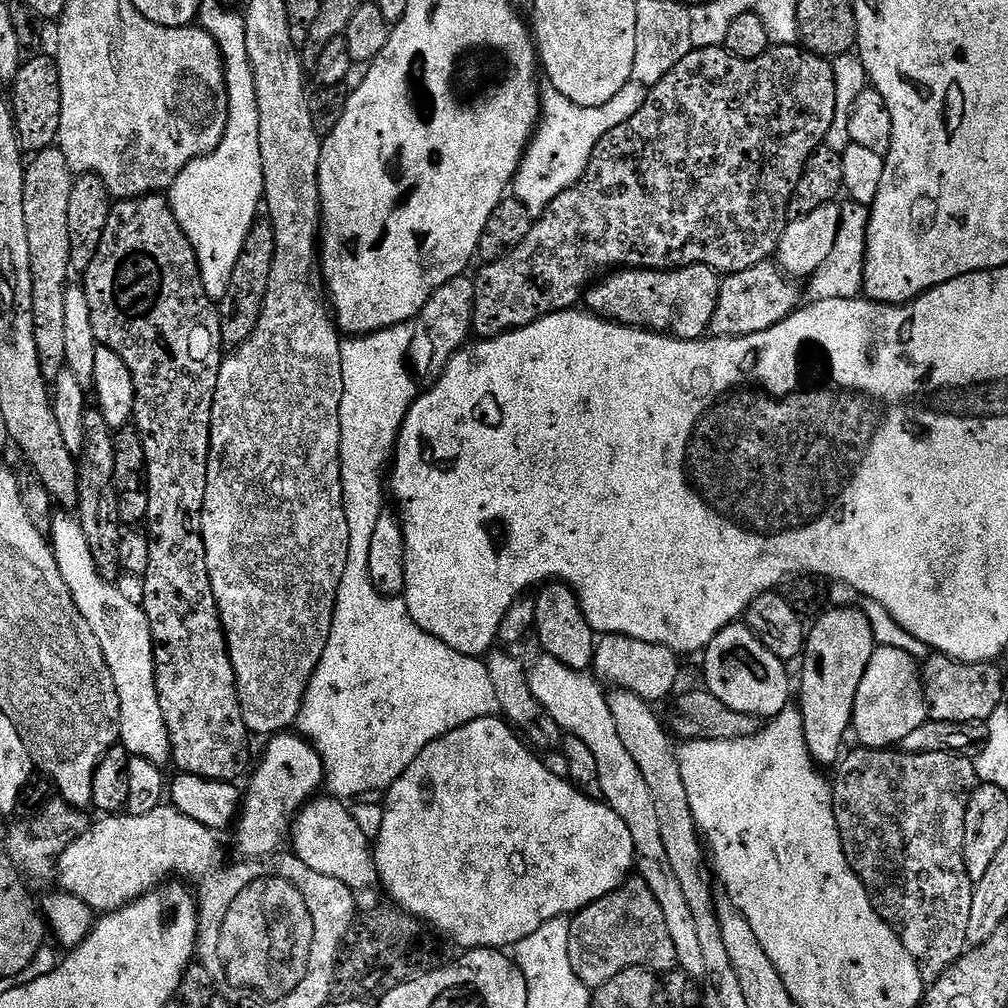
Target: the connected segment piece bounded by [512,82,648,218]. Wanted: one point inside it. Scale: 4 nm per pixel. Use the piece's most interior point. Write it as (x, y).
(557, 155)

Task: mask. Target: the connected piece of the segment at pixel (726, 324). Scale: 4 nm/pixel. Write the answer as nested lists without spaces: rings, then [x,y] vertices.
[[[773,261],[755,264],[748,270],[729,273],[720,284],[719,298],[711,318],[712,336],[749,336],[770,329],[796,310],[802,290]]]

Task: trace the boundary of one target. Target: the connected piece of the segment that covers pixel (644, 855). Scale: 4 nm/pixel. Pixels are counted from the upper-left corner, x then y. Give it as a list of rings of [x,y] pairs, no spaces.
[[[543,654],[537,656],[532,668],[530,664],[527,669],[530,690],[540,703],[541,709],[550,718],[554,718],[554,722],[558,722],[558,726],[565,734],[574,738],[582,738],[582,742],[586,742],[586,746],[590,746],[591,752],[594,753],[594,759],[598,762],[600,796],[603,803],[612,808],[614,814],[618,814],[618,818],[622,818],[622,822],[626,822],[626,827],[630,829],[636,851],[635,871],[638,873],[639,879],[644,880],[646,886],[650,886],[650,894],[654,894],[658,906],[662,906],[662,915],[666,918],[666,926],[670,929],[670,939],[674,942],[674,954],[679,971],[691,976],[693,981],[700,982],[705,973],[705,961],[701,955],[700,939],[697,939],[696,927],[693,927],[693,918],[685,901],[685,895],[682,894],[678,880],[674,876],[674,872],[670,870],[670,862],[666,859],[662,834],[658,831],[658,818],[654,815],[654,802],[650,799],[650,789],[642,779],[642,773],[634,763],[634,758],[630,758],[626,746],[622,746],[622,738],[618,738],[618,726],[614,726],[614,714],[610,714],[607,695],[603,691],[600,693],[601,685],[588,672],[575,672],[570,670],[568,666],[562,666],[562,662],[558,662],[554,658]]]

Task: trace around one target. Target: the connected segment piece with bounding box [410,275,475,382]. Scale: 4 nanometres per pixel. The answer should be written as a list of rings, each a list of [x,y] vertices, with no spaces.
[[[467,275],[459,276],[440,286],[431,295],[430,302],[419,314],[418,328],[422,333],[422,340],[432,347],[432,357],[429,360],[413,359],[410,364],[411,371],[417,381],[434,382],[444,373],[450,358],[469,343],[468,336],[473,335],[472,315],[474,314],[474,284],[475,281]]]

